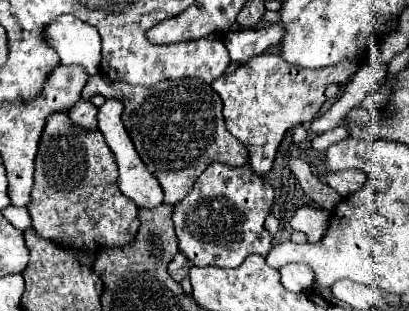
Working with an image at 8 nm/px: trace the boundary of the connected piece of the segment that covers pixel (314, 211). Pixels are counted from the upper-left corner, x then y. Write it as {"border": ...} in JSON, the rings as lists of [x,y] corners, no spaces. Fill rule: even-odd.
{"border":[[[300,207],[294,217],[290,219],[290,225],[302,233],[306,233],[308,241],[316,243],[322,239],[322,235],[328,229],[328,221],[330,221],[330,211],[320,209],[320,207]]]}

